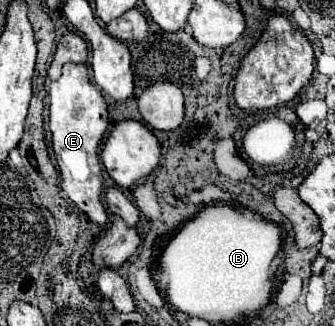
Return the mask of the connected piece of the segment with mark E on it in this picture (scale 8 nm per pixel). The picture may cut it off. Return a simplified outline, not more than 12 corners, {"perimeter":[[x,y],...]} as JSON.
{"perimeter":[[85,64],[49,84],[61,190],[95,224],[107,102]]}

